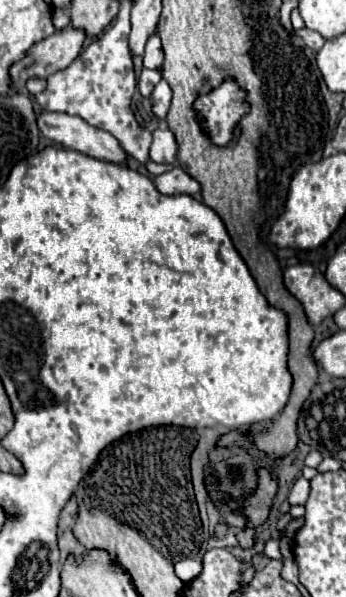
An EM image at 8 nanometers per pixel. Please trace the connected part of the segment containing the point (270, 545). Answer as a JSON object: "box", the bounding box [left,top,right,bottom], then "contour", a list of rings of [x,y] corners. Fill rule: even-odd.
{"box":[263,538,283,560],"contour":[[[271,538],[271,540],[267,540],[265,542],[265,548],[263,548],[263,554],[267,556],[267,558],[275,558],[275,560],[283,560],[281,558],[281,552],[279,552],[279,540],[281,538]]]}

